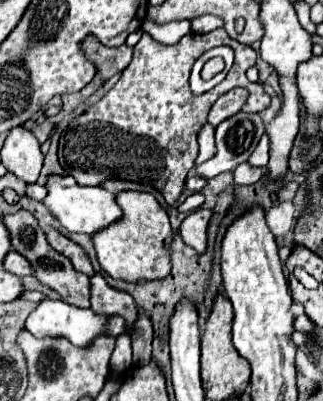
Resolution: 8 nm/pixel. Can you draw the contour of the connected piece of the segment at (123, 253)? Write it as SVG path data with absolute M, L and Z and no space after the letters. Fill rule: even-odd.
M134 190L118 192L116 202L122 210L122 218L118 222L112 222L112 226L108 226L106 230L98 230L98 234L92 234L94 250L102 270L112 278L120 278L126 282L166 278L166 274L170 274L168 250L174 236L166 210L152 194Z

